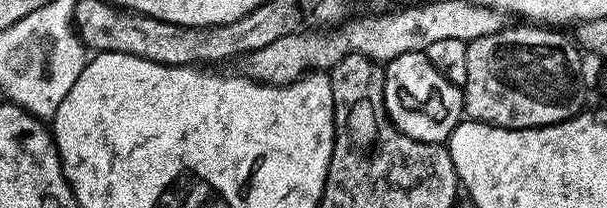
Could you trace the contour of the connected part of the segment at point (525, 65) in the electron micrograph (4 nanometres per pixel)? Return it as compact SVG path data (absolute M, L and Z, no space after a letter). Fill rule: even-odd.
M506 25L501 31L492 33L490 36L479 37L477 40L466 42L467 49L467 81L464 85L465 93L465 115L470 119L480 123L490 123L496 127L506 127L507 129L527 129L528 127L546 127L562 123L575 115L581 114L585 103L585 79L581 76L581 55L578 44L568 34L562 33L557 29L550 29L544 25L517 25L512 27Z

